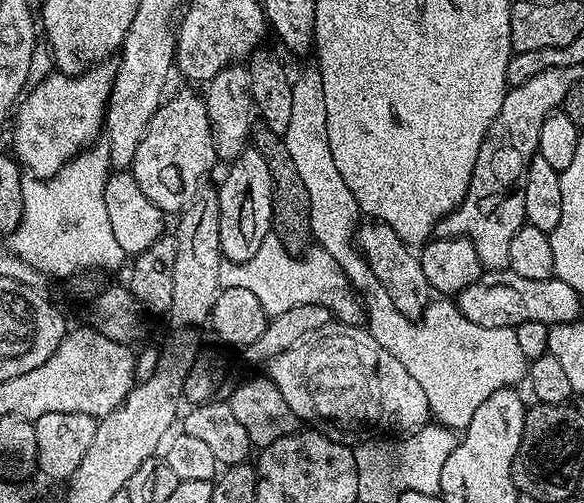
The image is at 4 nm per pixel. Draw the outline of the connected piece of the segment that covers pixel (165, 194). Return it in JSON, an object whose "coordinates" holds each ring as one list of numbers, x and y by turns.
{"coordinates":[[192,92,171,96,161,103,154,118,150,118,150,126,146,126,142,142,138,142,130,169,142,194,165,214,176,214,187,208,205,183,204,175,218,164,205,97]]}

